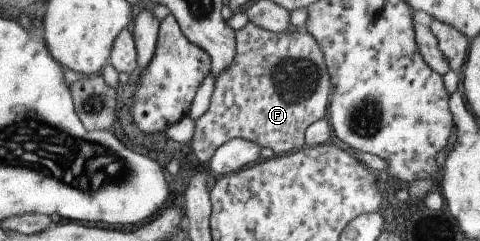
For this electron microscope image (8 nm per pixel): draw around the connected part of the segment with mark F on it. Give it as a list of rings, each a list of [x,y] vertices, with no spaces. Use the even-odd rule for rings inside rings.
[[[249,20],[235,31],[234,64],[215,78],[210,95],[209,110],[195,121],[195,136],[189,146],[199,162],[214,162],[217,149],[233,139],[253,141],[263,148],[271,148],[275,155],[286,155],[301,150],[306,143],[307,129],[318,120],[329,116],[329,96],[332,78],[318,40],[306,29],[292,28],[276,33]]]

